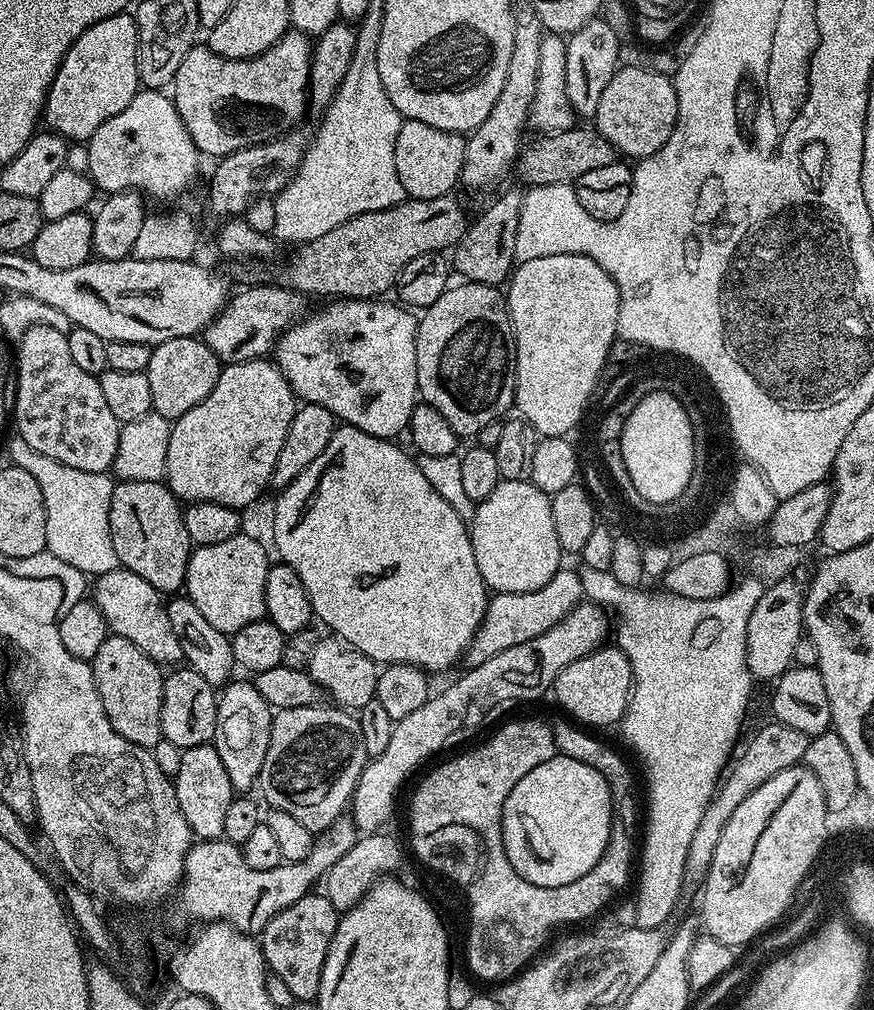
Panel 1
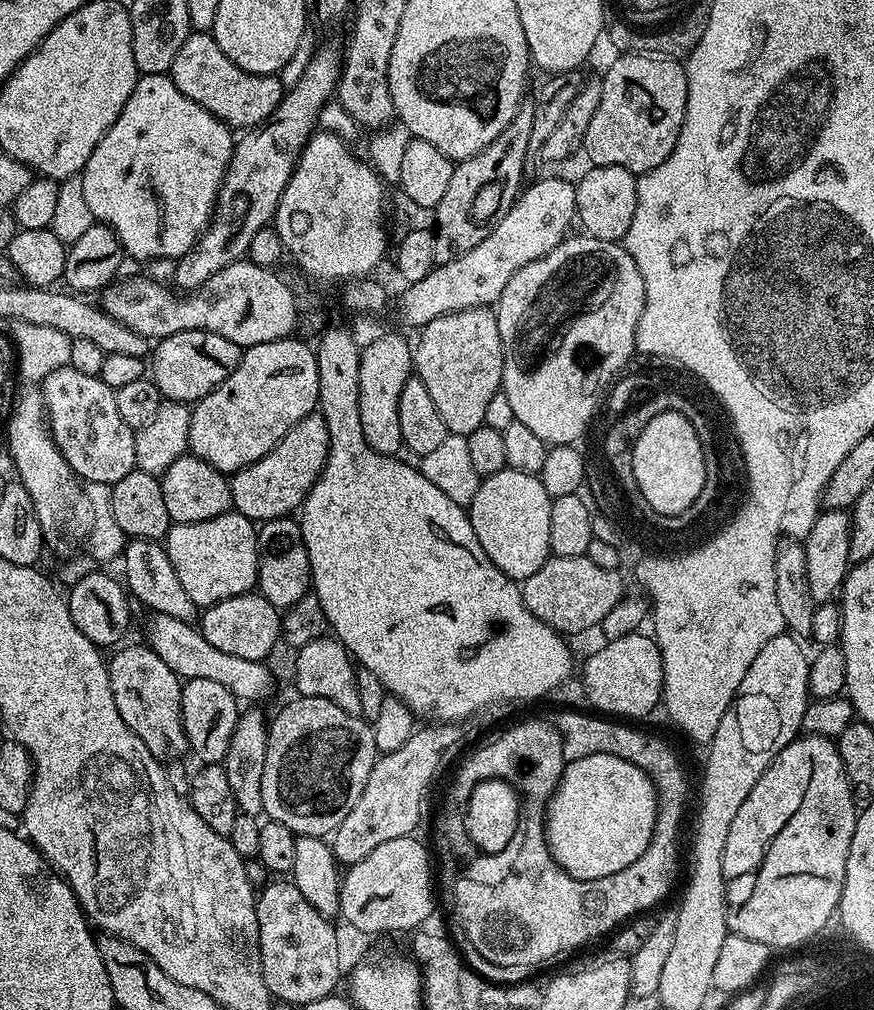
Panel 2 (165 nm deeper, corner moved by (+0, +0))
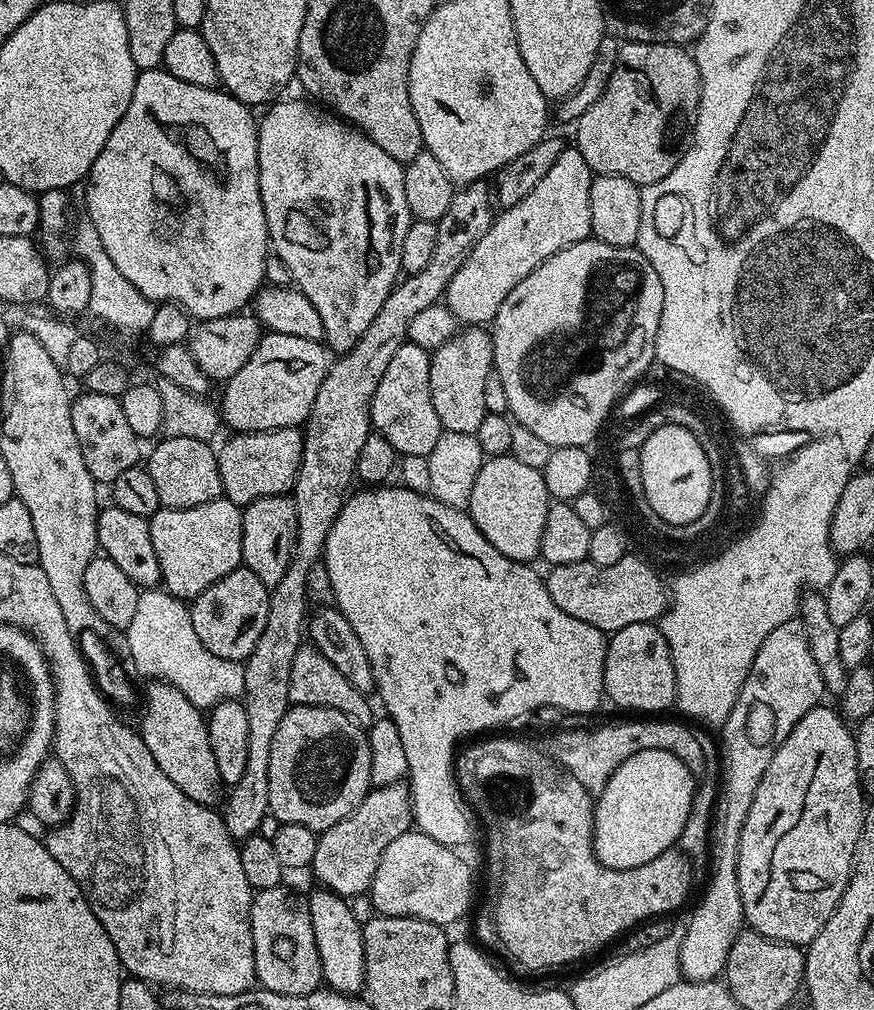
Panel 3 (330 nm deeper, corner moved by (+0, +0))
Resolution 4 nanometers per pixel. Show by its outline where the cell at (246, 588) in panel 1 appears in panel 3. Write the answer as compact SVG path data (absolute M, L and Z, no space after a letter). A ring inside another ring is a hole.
M223 498L189 508L161 506L150 517L148 525L154 554L158 554L160 579L166 591L180 601L191 602L214 586L218 578L226 578L226 574L241 567L243 521L241 505Z

